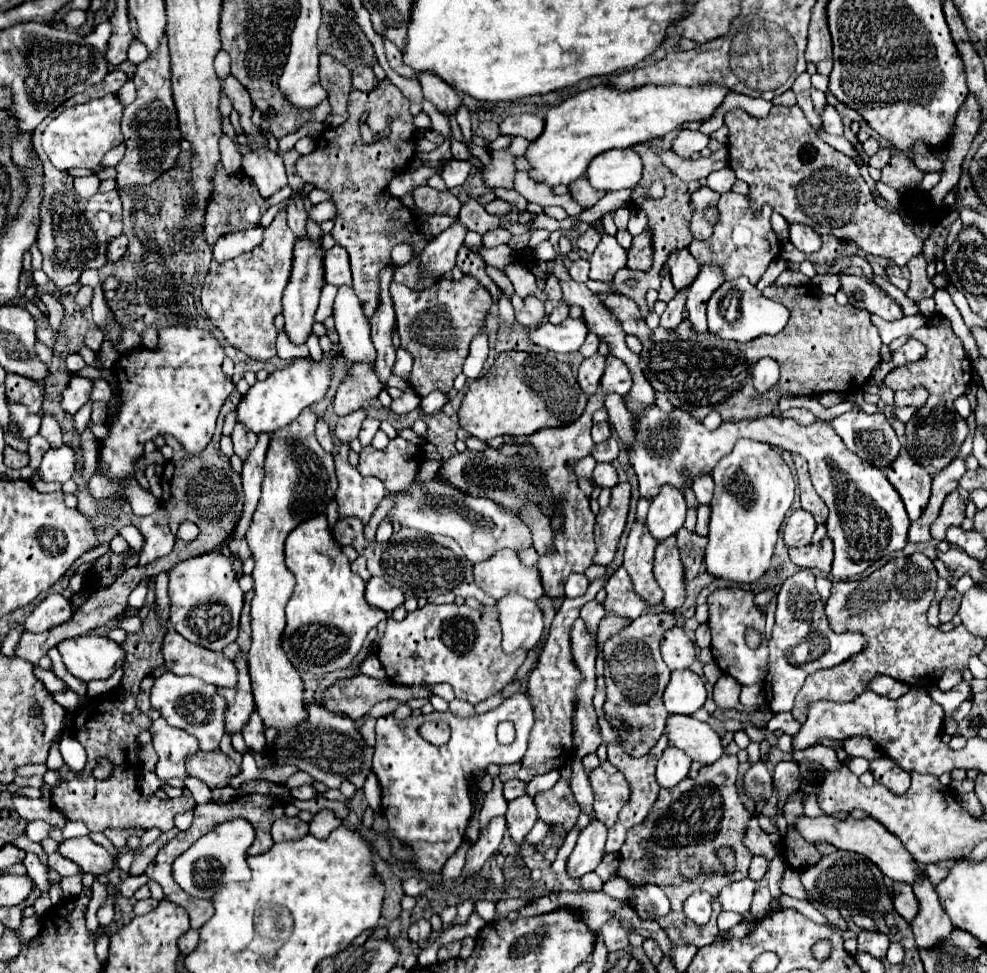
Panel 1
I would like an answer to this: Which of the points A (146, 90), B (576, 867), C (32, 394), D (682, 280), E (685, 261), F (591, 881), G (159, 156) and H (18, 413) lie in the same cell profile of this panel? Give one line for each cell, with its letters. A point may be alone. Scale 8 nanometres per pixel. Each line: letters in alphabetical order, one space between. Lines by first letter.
A G
B
C
D E
F
H

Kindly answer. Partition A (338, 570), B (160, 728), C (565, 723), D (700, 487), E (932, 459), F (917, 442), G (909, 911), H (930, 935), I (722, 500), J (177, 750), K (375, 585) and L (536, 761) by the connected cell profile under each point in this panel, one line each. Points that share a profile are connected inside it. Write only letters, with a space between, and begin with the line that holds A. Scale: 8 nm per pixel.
A
B J
C L
D
E F
G
H
I
K

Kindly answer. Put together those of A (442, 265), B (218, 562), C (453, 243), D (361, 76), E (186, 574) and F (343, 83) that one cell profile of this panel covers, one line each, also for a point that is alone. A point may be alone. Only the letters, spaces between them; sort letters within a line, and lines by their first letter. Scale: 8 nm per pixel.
A C
B E
D
F

